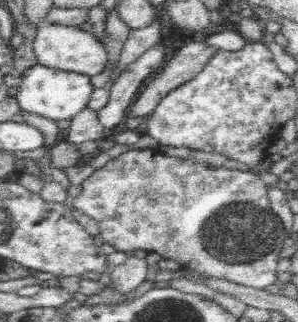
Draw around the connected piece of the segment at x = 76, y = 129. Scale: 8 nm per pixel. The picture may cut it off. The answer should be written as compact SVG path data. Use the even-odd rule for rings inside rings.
M85 108L72 118L65 140L77 147L86 141L98 143L100 140L106 140L109 137L109 133L101 126L101 122L97 118L97 112Z

